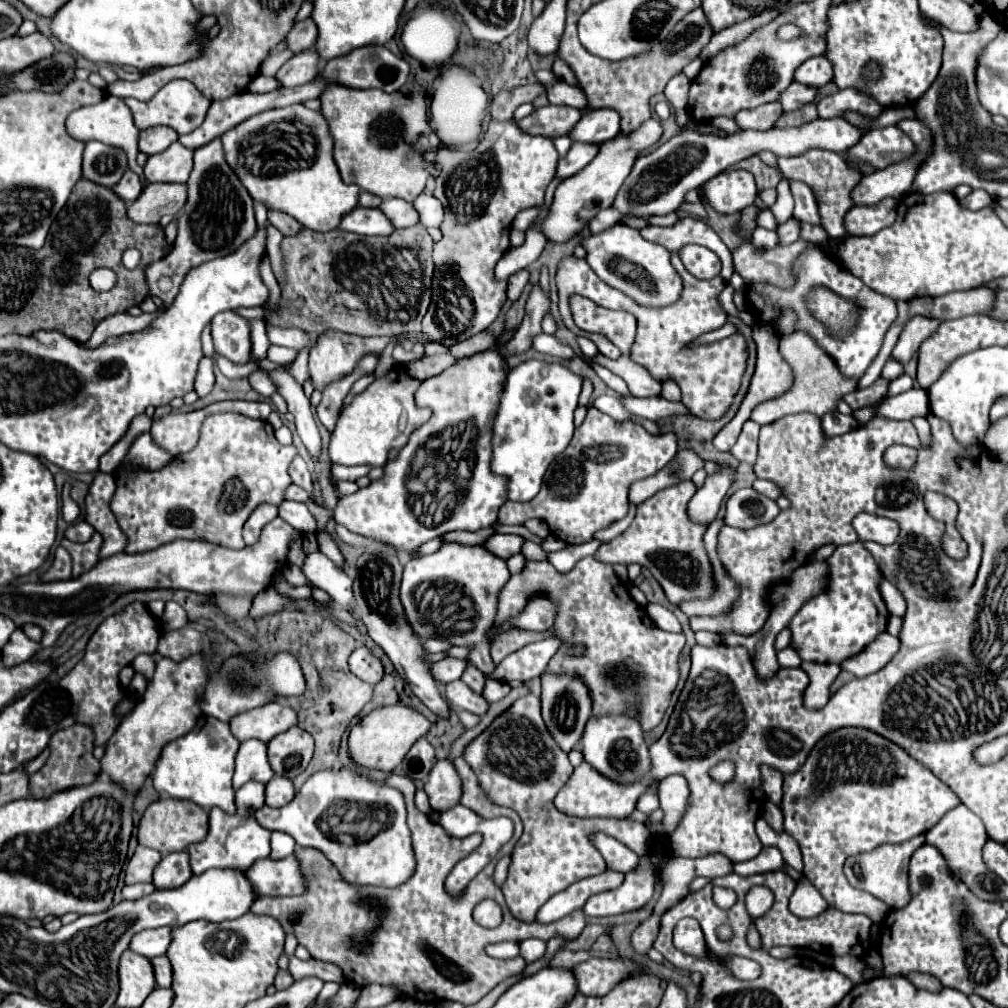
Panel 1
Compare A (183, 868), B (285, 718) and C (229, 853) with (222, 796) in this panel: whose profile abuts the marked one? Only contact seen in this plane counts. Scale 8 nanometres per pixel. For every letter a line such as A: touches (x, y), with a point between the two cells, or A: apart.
A: apart
B: touches (231, 733)
C: touches (224, 810)

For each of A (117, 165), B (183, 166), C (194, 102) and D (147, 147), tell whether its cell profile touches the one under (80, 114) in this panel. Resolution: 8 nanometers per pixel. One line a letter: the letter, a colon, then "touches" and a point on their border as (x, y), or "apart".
A: touches (112, 146)
B: touches (144, 176)
C: touches (130, 113)
D: touches (137, 141)

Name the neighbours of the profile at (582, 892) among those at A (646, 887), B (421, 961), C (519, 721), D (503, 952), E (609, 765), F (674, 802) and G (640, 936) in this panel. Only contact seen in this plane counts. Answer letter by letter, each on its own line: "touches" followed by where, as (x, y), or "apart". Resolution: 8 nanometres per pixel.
A: touches (603, 891)
B: touches (559, 919)
C: touches (566, 888)
D: apart
E: apart
F: apart
G: apart

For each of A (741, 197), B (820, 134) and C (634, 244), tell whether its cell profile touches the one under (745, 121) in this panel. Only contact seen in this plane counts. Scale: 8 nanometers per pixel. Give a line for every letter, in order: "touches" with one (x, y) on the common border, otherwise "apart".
A: apart
B: touches (757, 129)
C: apart

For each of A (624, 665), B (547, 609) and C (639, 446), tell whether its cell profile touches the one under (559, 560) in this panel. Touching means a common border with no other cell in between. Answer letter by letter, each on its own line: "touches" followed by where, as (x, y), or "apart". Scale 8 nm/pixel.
A: touches (571, 569)
B: apart
C: touches (579, 543)

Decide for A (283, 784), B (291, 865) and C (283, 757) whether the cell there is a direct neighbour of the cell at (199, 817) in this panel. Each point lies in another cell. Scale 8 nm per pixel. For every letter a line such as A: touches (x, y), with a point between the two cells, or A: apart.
A: apart
B: apart
C: apart

